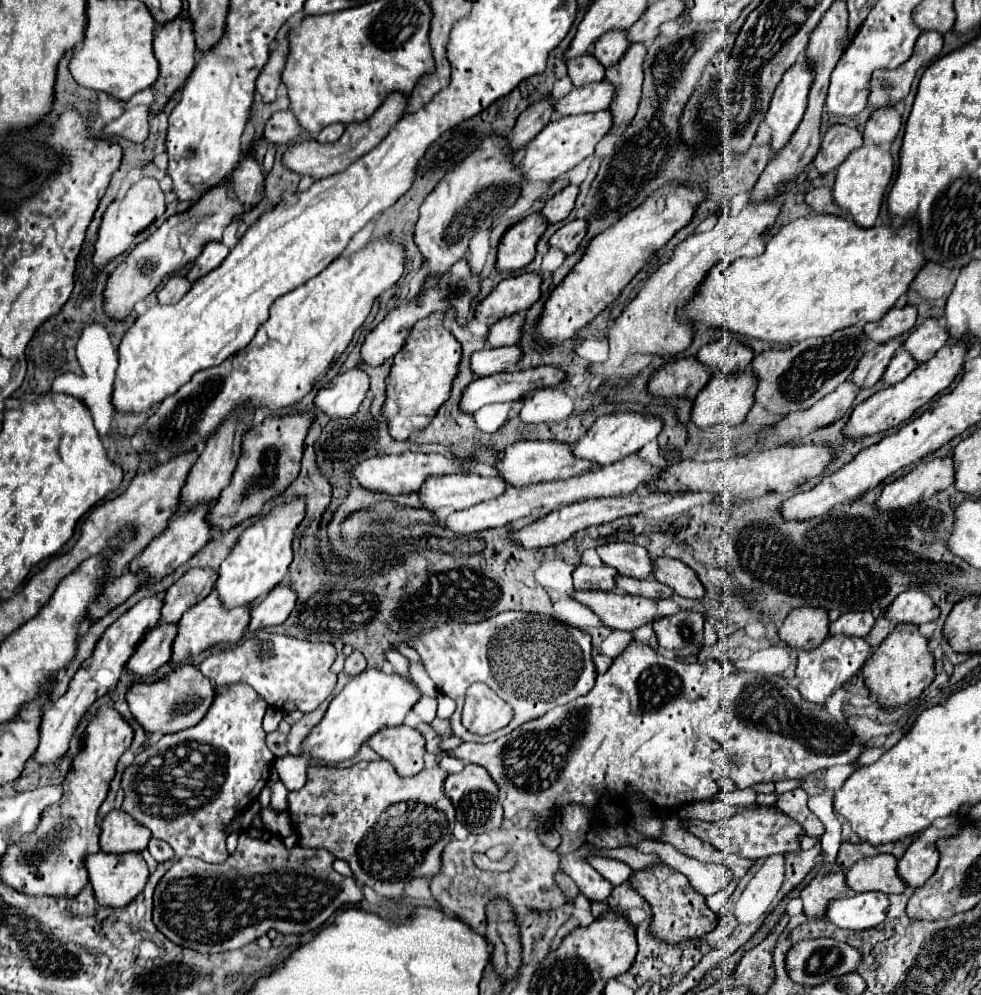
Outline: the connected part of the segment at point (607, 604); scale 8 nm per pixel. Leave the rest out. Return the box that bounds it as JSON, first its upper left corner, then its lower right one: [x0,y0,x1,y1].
[570,589,656,631]

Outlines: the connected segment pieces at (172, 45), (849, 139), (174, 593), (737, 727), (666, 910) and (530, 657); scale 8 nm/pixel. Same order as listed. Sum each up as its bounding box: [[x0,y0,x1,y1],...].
[[150,19,196,113],[814,125,864,173],[160,567,218,623],[706,671,864,789],[630,863,718,945],[408,611,596,741]]

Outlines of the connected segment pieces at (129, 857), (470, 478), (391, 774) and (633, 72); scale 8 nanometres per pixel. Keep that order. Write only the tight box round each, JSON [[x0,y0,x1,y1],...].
[[86,851,148,907],[418,475,508,511],[288,759,456,899],[606,43,646,125]]

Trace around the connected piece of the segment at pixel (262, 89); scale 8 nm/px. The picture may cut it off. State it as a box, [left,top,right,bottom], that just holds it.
[256,39,286,103]

